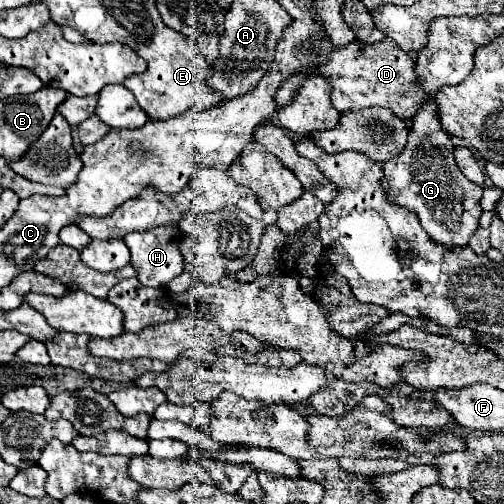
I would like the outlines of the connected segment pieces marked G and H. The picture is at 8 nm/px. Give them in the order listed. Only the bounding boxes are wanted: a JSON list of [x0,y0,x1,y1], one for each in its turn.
[[383,101,483,249],[125,227,183,287]]

